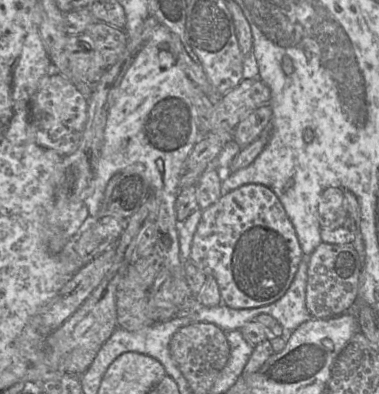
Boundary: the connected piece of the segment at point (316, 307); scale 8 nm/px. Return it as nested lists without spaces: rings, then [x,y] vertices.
[[[321,242],[307,257],[306,307],[315,319],[328,319],[351,311],[357,299],[362,259],[352,243],[338,245]]]

